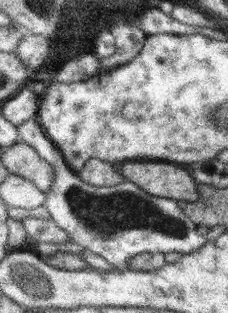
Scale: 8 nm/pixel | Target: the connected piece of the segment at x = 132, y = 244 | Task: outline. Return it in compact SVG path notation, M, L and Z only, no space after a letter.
M29 119L17 126L18 135L21 142L27 143L37 154L39 154L48 164L55 168L55 179L51 183L51 189L46 192L44 207L50 214L50 219L63 231L67 232L71 242L82 245L85 249L96 253L103 259L111 262L115 269L125 270L131 257L139 253L177 253L187 254L195 249L207 244L207 237L197 233L197 226L191 222L185 213L179 208L178 200L166 197L152 196L143 191L133 182L125 181L119 185L96 186L81 180L66 163L55 145L46 137L44 129L35 119Z

